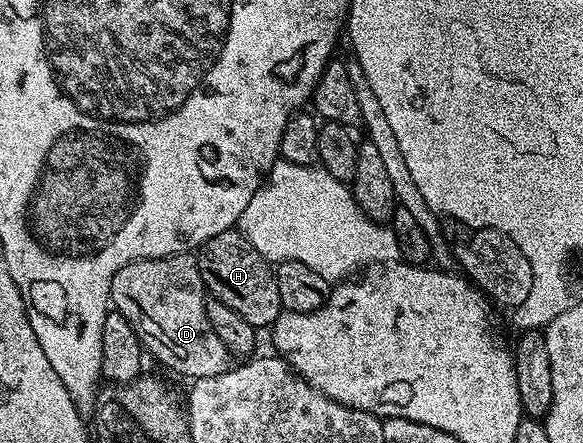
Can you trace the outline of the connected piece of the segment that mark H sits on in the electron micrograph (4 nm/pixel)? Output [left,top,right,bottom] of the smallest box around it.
[197,229,284,328]

